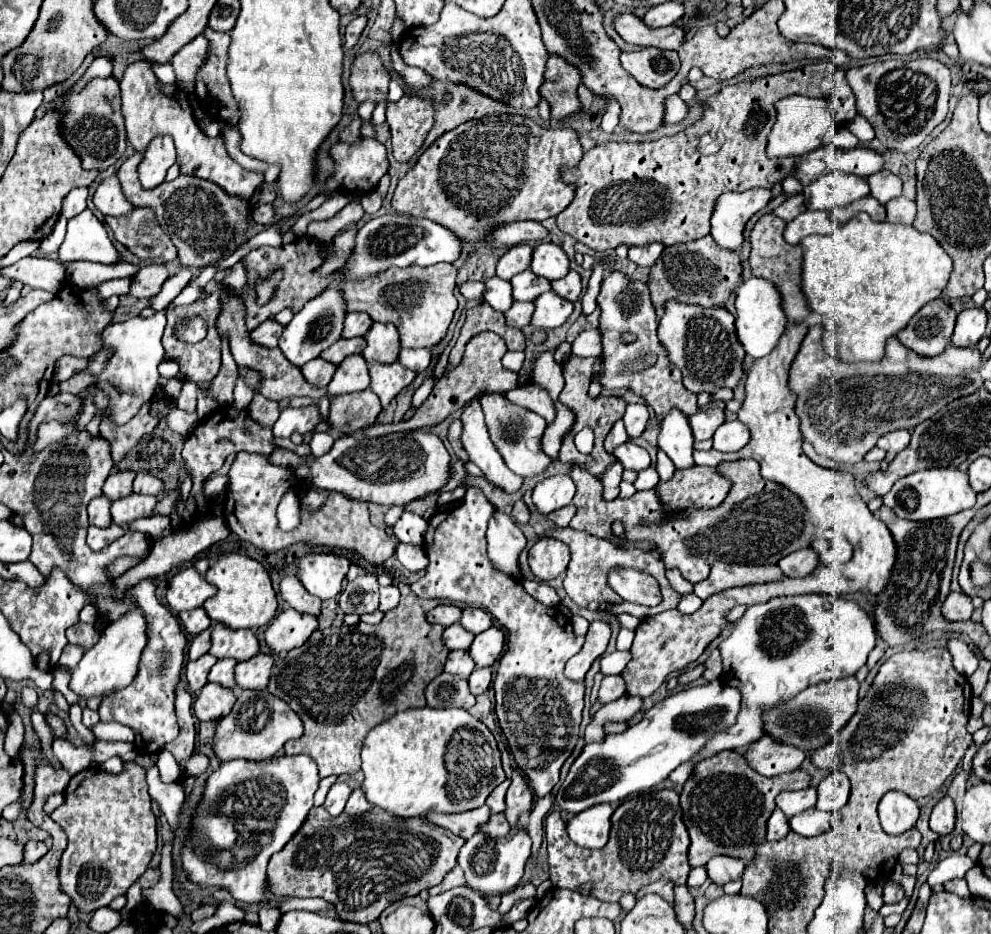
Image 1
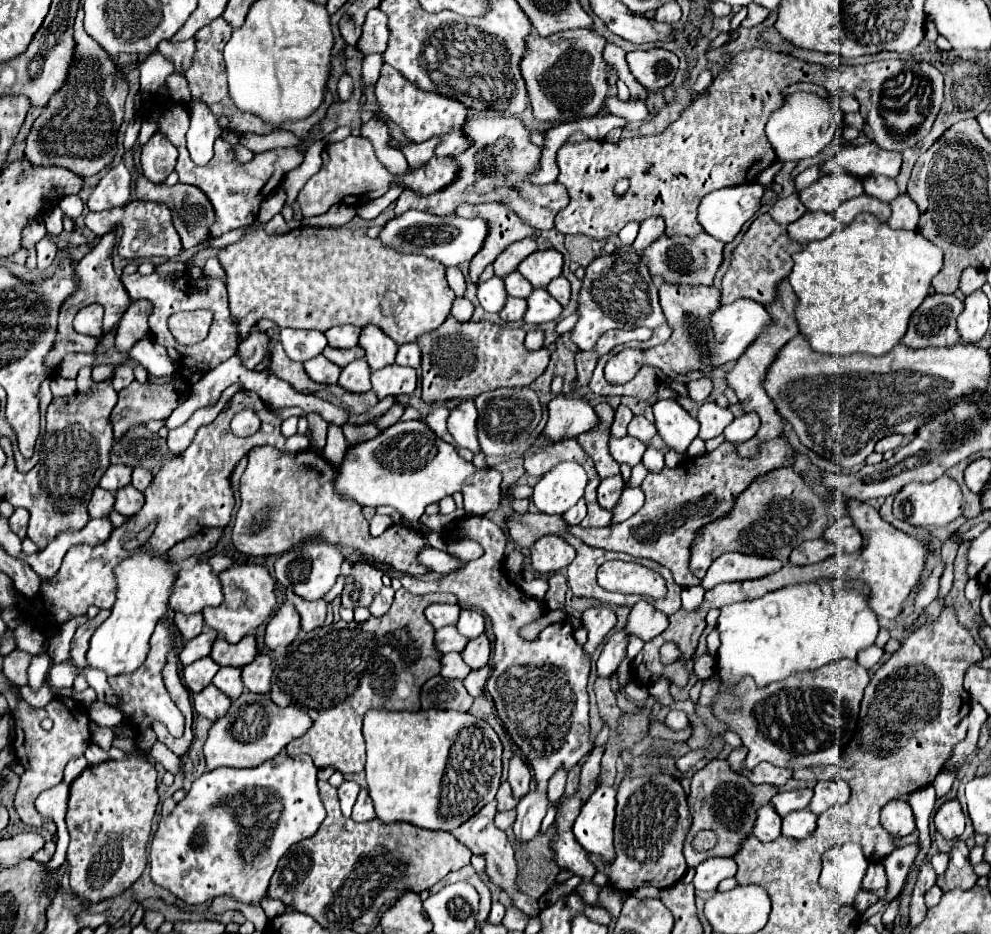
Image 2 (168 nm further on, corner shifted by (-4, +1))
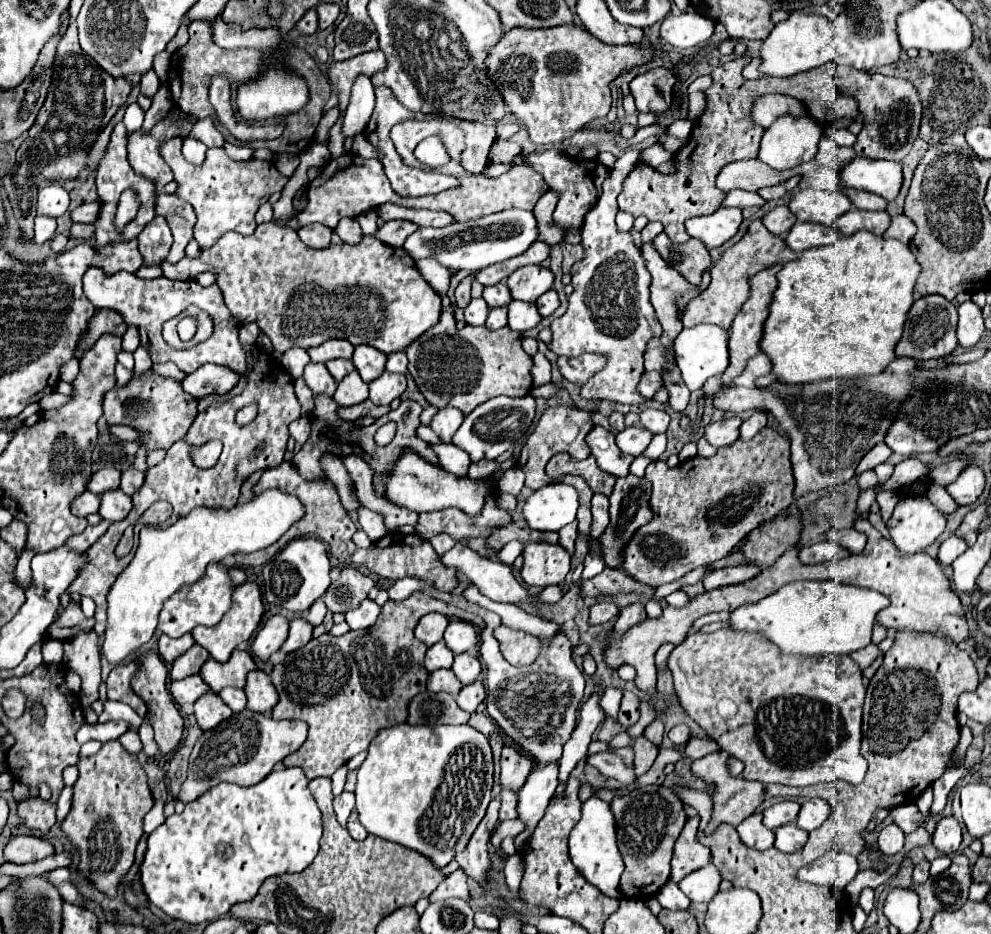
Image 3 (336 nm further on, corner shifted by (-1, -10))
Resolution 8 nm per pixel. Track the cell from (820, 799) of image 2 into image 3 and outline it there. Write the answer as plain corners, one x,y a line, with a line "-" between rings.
810,798
802,804
802,810
798,814
798,826
806,832
812,832
818,828
830,814
830,804
824,798

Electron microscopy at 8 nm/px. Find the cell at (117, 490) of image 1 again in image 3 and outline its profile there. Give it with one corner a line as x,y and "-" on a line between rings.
104,468
94,474
94,478
88,484
88,490
102,496
106,490
118,490
120,488
120,472
116,468

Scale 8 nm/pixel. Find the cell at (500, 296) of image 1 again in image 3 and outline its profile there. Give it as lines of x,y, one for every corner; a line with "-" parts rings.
474,298
466,308
464,308
464,318
472,326
482,326
486,322
486,314
490,312
490,306
482,302
482,298

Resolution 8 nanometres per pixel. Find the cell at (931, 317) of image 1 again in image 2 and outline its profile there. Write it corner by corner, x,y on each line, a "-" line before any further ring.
927,295
909,319
909,329
903,335
903,345
911,349
955,345
959,341
957,317
961,311
963,301
955,295

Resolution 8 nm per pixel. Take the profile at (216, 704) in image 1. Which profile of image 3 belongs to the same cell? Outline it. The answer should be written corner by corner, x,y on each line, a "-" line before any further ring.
208,692
194,702
194,716
202,730
212,730
222,720
230,718
230,714
232,710
222,702
222,698
218,698
216,692

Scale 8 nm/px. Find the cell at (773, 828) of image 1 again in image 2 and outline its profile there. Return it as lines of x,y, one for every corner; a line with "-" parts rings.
771,805
757,809
757,819
751,833
761,841
773,841
781,835
781,817
773,811

